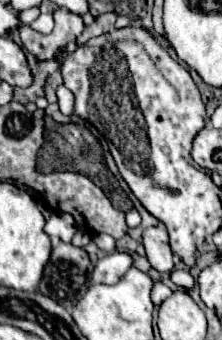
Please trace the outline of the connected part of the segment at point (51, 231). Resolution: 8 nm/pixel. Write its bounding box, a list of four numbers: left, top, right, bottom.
[46,214,76,242]

